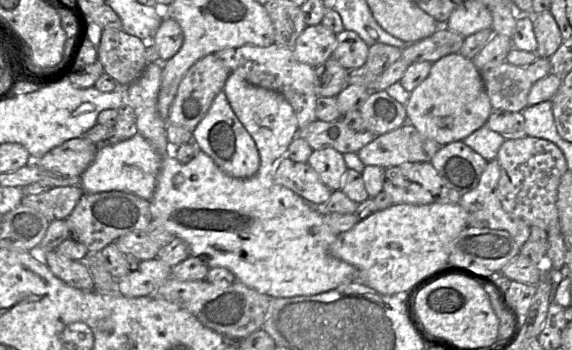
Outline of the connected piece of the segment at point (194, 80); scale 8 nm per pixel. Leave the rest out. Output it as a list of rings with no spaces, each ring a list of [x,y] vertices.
[[[209,54],[196,61],[185,73],[171,104],[167,122],[193,132],[208,112],[216,95],[223,90],[230,74],[223,62]]]

